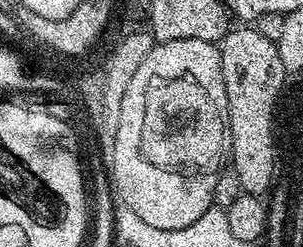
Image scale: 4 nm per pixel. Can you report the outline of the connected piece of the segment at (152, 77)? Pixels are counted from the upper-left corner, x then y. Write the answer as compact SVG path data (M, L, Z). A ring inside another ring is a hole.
M202 40L157 43L143 59L123 94L119 128L111 155L112 187L120 203L125 203L133 216L161 231L183 230L214 207L213 191L223 170L221 163L227 160L228 143L227 86L223 86L220 47Z

